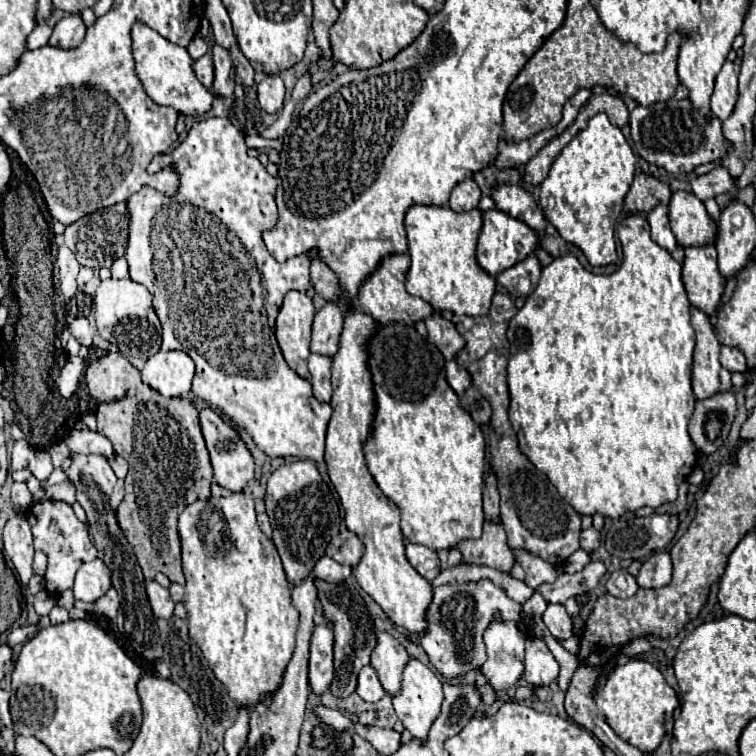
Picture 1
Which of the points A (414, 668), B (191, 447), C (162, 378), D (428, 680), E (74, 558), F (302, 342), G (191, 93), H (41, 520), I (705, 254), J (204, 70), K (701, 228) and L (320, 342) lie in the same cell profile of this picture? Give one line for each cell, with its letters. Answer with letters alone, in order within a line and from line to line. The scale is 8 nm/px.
A D
B
C
E H
F
G
I
J
K
L

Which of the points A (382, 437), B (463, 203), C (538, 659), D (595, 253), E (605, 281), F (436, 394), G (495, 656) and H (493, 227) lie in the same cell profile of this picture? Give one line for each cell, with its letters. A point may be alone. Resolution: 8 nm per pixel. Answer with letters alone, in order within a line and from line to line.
A F
B
C
D
E
G
H

